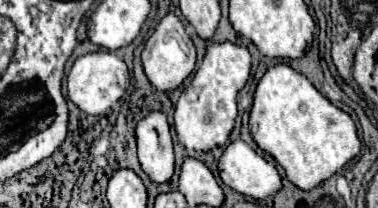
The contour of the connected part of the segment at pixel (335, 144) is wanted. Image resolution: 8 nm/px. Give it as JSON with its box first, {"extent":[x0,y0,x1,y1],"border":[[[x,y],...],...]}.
{"extent":[249,64,361,190],"border":[[[287,64],[271,66],[259,80],[249,114],[249,130],[257,146],[273,156],[283,166],[287,178],[301,190],[317,188],[361,150],[351,116],[333,106],[303,74]]]}

